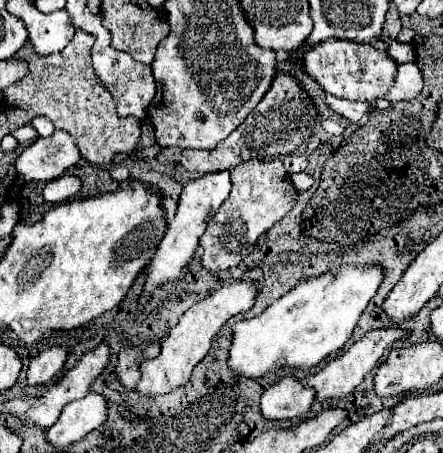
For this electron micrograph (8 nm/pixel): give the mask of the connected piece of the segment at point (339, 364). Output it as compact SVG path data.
M374 329L374 331L368 331L362 339L358 339L344 355L332 359L326 363L326 367L320 371L320 373L314 373L314 375L308 375L302 383L312 387L316 391L316 401L332 401L332 399L342 399L346 395L350 395L366 377L366 373L376 367L376 363L380 361L380 357L384 355L384 351L388 347L392 347L396 341L400 339L406 339L408 337L408 331L404 329Z

